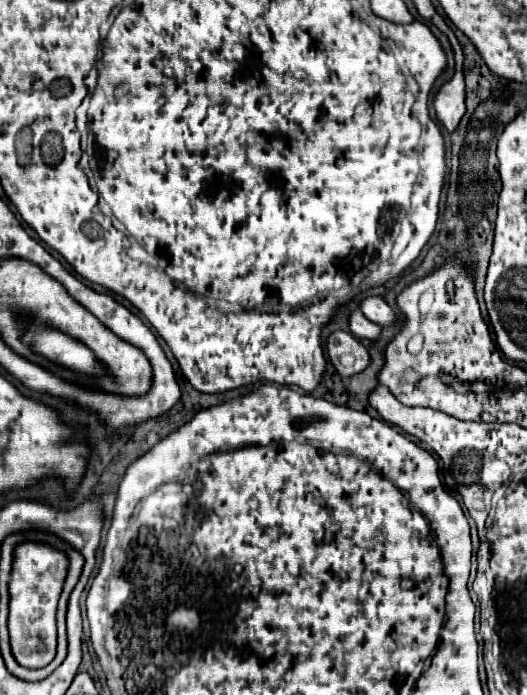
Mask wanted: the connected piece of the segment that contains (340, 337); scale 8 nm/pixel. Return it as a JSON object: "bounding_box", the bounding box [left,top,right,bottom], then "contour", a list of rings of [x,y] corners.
{"bounding_box":[326,331,368,377],"contour":[[[334,331],[326,343],[328,359],[342,377],[350,377],[368,367],[368,349],[350,333]]]}

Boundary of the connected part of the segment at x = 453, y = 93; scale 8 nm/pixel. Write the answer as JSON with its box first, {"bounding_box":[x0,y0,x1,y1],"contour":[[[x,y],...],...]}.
{"bounding_box":[434,69,466,131],"contour":[[[454,69],[454,75],[438,89],[434,97],[434,111],[438,121],[448,129],[454,131],[458,121],[462,119],[466,105],[464,105],[464,77],[460,69]]]}

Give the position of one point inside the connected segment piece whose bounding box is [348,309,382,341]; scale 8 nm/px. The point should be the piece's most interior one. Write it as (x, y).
(359, 325)

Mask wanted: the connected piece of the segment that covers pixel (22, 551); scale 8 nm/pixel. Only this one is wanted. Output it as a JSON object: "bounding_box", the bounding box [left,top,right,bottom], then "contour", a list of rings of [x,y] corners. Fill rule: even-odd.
{"bounding_box":[10,543,68,669],"contour":[[[24,543],[14,551],[10,573],[10,645],[14,659],[30,669],[46,667],[56,651],[56,603],[66,577],[68,561],[64,553],[38,543]]]}

